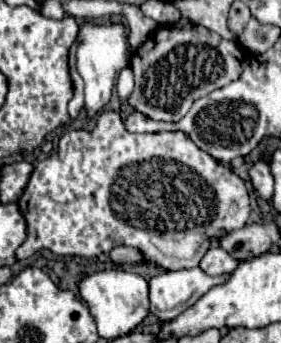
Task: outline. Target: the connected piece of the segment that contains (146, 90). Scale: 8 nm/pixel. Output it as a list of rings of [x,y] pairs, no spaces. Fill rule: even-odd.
[[[161,26],[131,58],[135,88],[129,94],[127,104],[151,120],[179,122],[197,98],[237,80],[243,72],[243,64],[245,50],[239,44],[227,42],[203,26],[191,30],[171,30]]]

